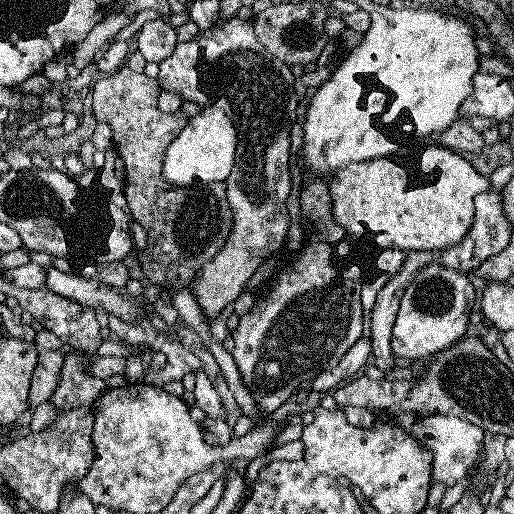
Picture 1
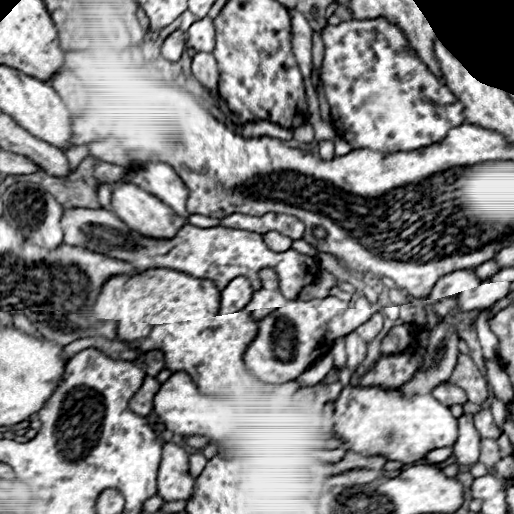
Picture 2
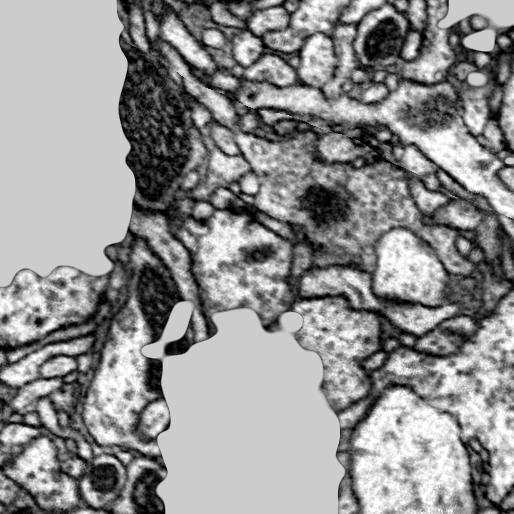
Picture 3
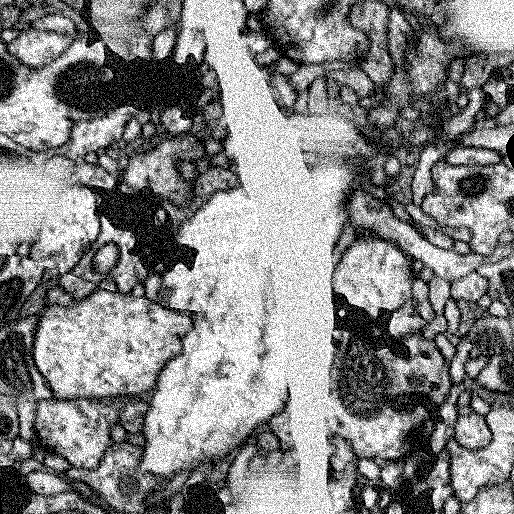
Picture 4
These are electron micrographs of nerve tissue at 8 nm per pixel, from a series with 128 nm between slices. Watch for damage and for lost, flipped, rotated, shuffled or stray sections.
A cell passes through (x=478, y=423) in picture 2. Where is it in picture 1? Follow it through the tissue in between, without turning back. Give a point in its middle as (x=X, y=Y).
(x=50, y=366)

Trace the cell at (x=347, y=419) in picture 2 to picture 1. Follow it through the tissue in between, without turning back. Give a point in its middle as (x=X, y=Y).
(x=30, y=275)

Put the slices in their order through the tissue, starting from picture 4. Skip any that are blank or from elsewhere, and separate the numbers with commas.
4, 1, 3, 2

